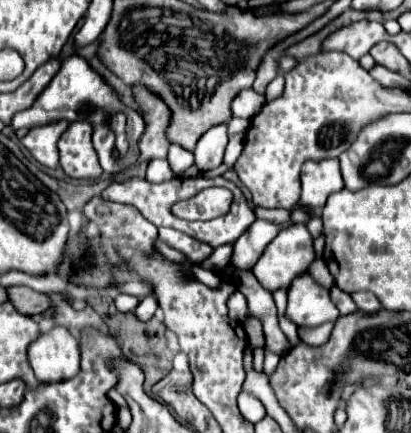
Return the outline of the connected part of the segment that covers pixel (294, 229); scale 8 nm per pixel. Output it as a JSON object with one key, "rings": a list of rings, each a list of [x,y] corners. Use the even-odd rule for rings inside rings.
{"rings":[[[293,223],[289,227],[285,227],[263,251],[263,255],[259,257],[259,261],[255,263],[255,267],[251,269],[253,275],[257,277],[257,281],[267,289],[267,291],[275,291],[279,287],[289,287],[295,275],[301,275],[307,271],[307,265],[311,261],[315,261],[315,247],[313,247],[313,237],[307,231],[307,227],[303,223]]]}

